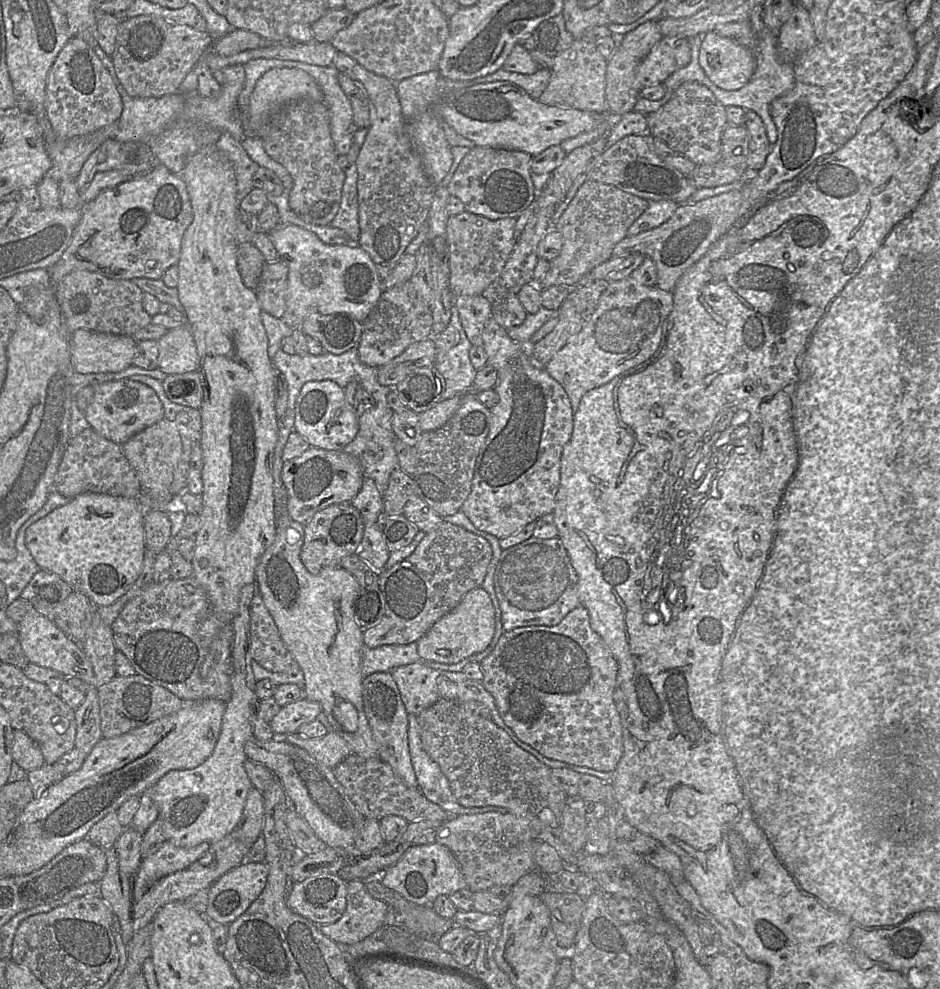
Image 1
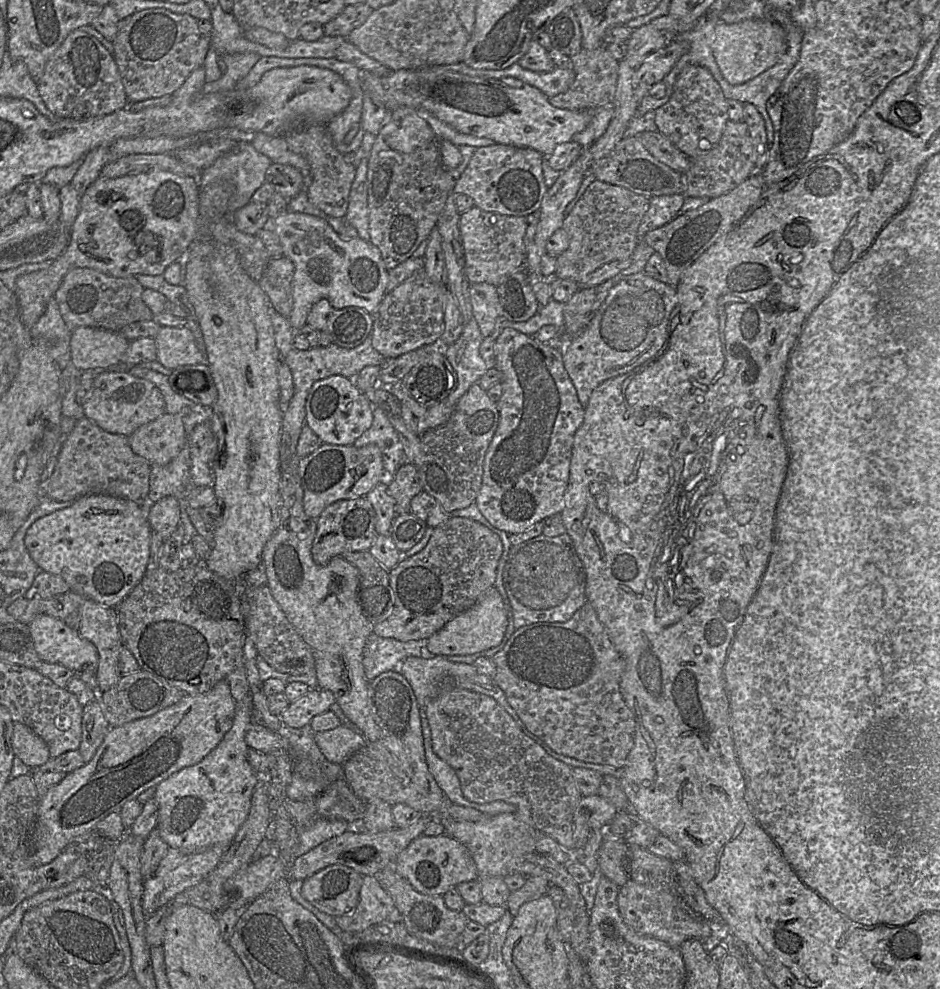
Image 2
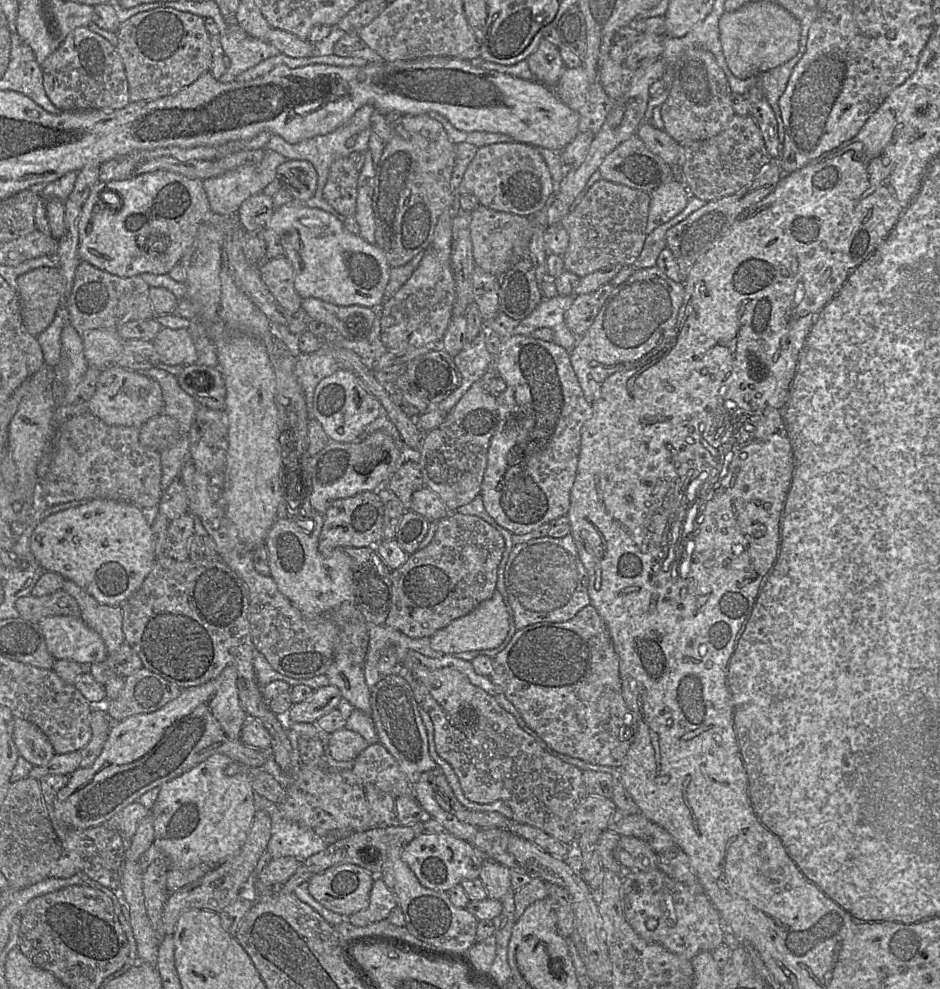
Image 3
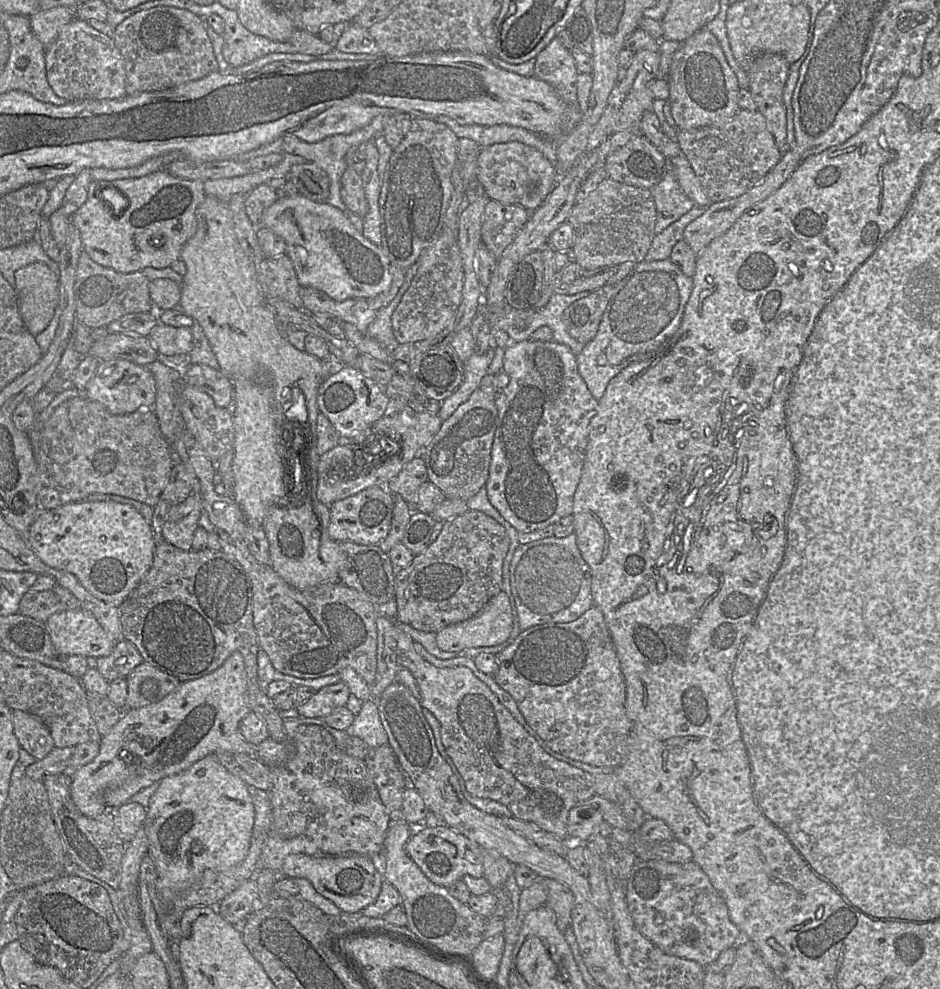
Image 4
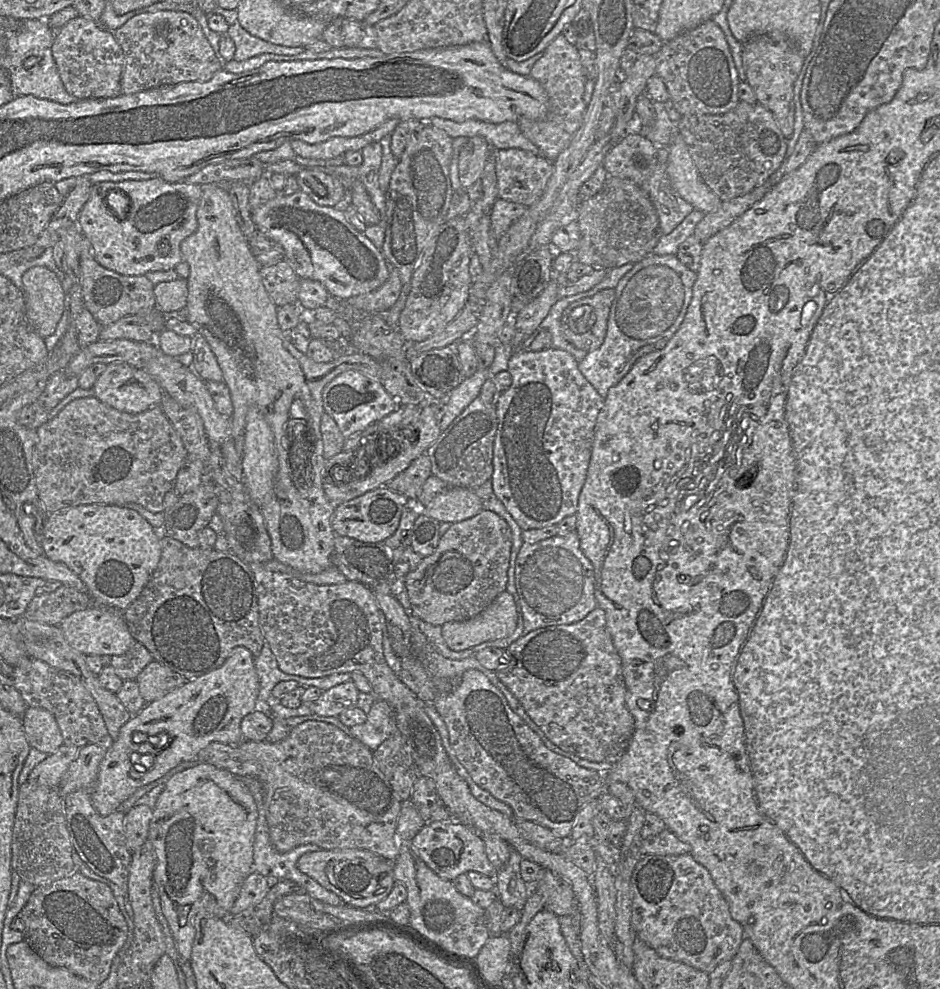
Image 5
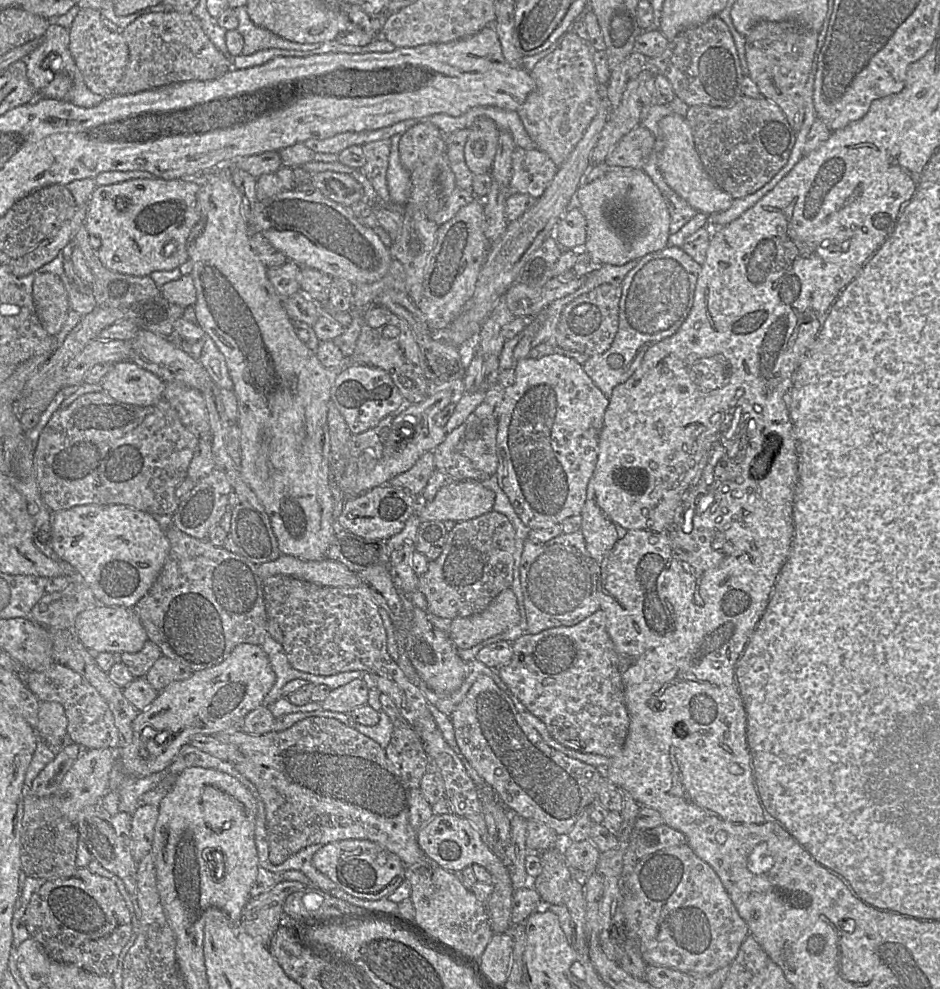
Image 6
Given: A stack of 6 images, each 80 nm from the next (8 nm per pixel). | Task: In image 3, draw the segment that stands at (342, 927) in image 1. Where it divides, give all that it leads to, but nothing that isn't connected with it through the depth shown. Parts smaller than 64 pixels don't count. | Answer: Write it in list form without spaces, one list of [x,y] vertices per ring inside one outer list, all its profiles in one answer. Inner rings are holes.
[[[375,876],[370,893],[369,905],[350,916],[347,920],[354,926],[366,926],[384,920],[393,908],[398,905],[396,896],[389,890],[382,878]]]

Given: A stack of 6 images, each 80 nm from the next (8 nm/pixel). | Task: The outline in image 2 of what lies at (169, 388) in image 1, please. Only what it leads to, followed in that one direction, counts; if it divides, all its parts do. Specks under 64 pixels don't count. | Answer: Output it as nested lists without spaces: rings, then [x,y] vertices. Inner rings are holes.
[[[206,362],[178,367],[168,377],[175,393],[206,407],[216,403],[218,391]]]

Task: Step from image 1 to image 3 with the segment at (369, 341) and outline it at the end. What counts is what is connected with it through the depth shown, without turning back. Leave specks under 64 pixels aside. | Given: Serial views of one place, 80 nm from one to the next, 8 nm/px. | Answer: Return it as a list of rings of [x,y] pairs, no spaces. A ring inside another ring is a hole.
[[[432,247],[410,279],[381,305],[381,340],[388,350],[418,348],[440,343],[453,315],[456,282],[450,262],[441,262]]]

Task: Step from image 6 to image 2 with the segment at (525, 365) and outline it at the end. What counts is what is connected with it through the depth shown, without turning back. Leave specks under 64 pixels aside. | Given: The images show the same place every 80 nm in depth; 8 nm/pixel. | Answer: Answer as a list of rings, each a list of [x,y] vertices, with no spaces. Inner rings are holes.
[[[504,328],[495,338],[494,365],[502,373],[503,394],[497,402],[499,424],[485,456],[482,484],[474,502],[493,527],[510,535],[521,534],[536,523],[562,512],[574,437],[584,421],[585,408],[564,367],[562,350],[551,343]]]

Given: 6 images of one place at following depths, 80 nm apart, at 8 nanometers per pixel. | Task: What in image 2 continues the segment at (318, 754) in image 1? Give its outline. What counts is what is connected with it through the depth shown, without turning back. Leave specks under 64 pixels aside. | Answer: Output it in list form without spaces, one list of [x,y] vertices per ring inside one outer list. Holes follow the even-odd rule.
[[[343,725],[315,733],[314,740],[325,758],[335,764],[343,764],[367,744],[360,731]]]

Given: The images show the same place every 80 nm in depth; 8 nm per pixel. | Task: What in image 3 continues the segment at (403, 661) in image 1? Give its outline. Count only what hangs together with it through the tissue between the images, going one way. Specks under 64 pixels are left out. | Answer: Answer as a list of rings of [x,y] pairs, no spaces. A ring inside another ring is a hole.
[[[385,624],[369,625],[369,643],[364,662],[364,676],[369,688],[385,676],[397,672],[409,651],[430,658],[444,655],[431,648],[430,639],[411,638]]]

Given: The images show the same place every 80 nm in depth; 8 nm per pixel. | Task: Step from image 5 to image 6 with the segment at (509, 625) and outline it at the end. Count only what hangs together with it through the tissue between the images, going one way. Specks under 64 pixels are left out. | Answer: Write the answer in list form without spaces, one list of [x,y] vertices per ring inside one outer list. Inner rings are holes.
[[[510,587],[500,592],[482,612],[452,619],[448,635],[458,650],[466,650],[518,622],[517,598]]]

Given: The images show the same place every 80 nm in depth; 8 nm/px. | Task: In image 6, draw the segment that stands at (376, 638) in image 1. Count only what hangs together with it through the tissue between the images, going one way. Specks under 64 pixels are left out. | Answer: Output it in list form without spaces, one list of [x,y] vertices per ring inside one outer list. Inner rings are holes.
[[[492,510],[479,517],[457,522],[448,533],[441,555],[429,562],[428,570],[419,578],[418,591],[426,598],[427,613],[455,619],[482,612],[500,592],[511,587],[514,553],[515,529],[505,515]]]

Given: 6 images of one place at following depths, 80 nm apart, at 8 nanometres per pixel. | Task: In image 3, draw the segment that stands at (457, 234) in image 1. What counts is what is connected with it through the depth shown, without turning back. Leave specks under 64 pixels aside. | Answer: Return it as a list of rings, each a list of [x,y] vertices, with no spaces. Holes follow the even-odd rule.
[[[479,204],[471,212],[469,229],[474,263],[487,273],[501,277],[522,257],[529,257],[528,246],[534,224],[526,216],[496,211]]]

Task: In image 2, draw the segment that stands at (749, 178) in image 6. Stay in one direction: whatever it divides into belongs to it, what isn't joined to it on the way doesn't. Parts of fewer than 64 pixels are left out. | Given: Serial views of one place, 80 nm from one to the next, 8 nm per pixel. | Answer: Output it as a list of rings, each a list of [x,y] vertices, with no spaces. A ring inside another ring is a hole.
[[[729,120],[722,137],[713,149],[706,154],[692,158],[685,172],[688,197],[715,198],[723,195],[743,183],[758,171],[756,150],[747,123]]]

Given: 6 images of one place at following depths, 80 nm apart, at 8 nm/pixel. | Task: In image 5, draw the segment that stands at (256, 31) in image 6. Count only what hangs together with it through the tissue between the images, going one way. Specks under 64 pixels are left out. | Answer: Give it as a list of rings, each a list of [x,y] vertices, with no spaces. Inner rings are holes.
[[[217,7],[212,14],[220,14],[229,27],[225,35],[235,43],[233,60],[244,61],[264,53],[296,55],[307,51],[305,47],[287,47],[276,45],[250,34],[239,23],[237,9],[227,10]]]

